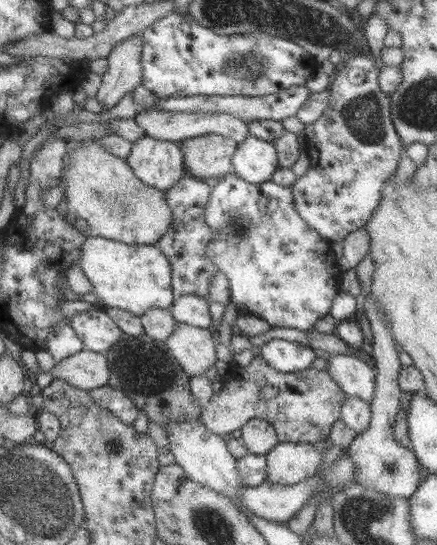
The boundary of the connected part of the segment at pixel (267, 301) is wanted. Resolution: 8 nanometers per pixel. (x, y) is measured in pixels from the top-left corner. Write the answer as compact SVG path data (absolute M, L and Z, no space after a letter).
M234 173L219 178L204 208L204 221L211 232L205 256L227 277L230 302L237 310L262 318L272 327L309 331L317 320L329 314L334 296L341 290L341 268L332 244L309 228L297 214L292 195L290 187L279 186L273 181L249 184Z

